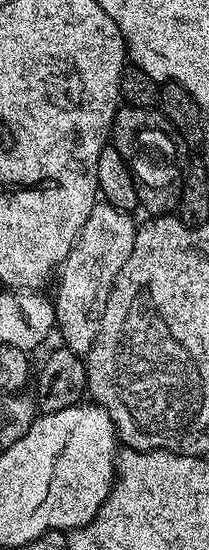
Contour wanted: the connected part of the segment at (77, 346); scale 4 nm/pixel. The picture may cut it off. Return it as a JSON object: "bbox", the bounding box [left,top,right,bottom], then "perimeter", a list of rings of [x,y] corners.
{"bbox":[52,203,138,354],"perimeter":[[[95,203],[92,214],[88,214],[88,222],[84,222],[84,226],[80,230],[80,234],[78,235],[78,241],[74,243],[74,249],[66,255],[66,260],[60,266],[60,273],[62,272],[62,274],[59,276],[59,278],[57,275],[56,278],[56,284],[58,280],[58,297],[54,296],[52,300],[55,310],[55,318],[57,320],[56,332],[57,335],[62,335],[61,343],[65,345],[65,347],[71,348],[73,352],[79,354],[85,354],[89,352],[90,347],[92,347],[96,342],[96,334],[100,334],[100,322],[104,322],[104,310],[108,306],[108,298],[112,294],[112,286],[116,282],[116,278],[120,274],[120,270],[124,270],[124,262],[128,262],[128,254],[132,254],[132,246],[134,245],[134,239],[136,238],[136,234],[138,233],[136,223],[134,224],[134,218],[135,217],[131,215],[131,213],[122,212],[119,210],[119,208],[113,208],[113,206],[108,203]]]}

